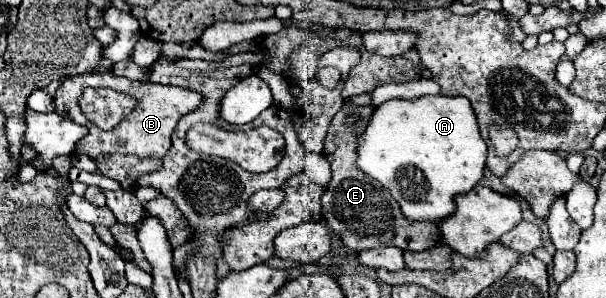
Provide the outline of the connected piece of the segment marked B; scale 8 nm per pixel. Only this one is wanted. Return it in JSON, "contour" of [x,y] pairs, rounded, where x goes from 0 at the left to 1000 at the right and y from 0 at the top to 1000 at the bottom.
{"contour":[[[155,242],[155,248],[135,248],[135,255],[119,255],[119,262],[102,268],[102,282],[96,289],[96,302],[89,315],[92,376],[99,389],[116,383],[116,396],[122,396],[122,409],[129,409],[132,383],[125,362],[125,336],[129,336],[129,315],[135,309],[135,295],[142,295],[142,289],[185,295],[185,302],[211,315],[224,336],[224,356],[218,362],[218,376],[191,430],[185,430],[178,443],[175,436],[145,436],[145,450],[125,483],[122,510],[149,523],[152,537],[158,537],[165,523],[185,523],[185,517],[221,517],[228,530],[257,530],[257,537],[271,530],[271,517],[281,503],[281,456],[284,456],[287,423],[297,403],[297,389],[310,383],[314,369],[323,369],[333,342],[333,322],[327,309],[317,309],[307,295],[251,282],[251,275],[221,275],[211,262],[195,262],[182,242]]]}

